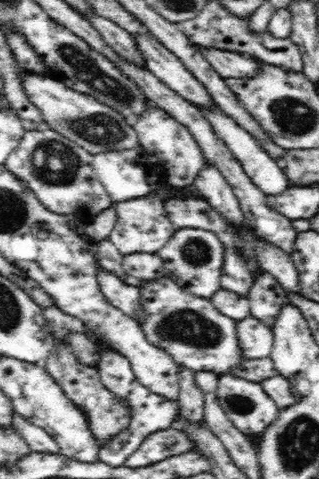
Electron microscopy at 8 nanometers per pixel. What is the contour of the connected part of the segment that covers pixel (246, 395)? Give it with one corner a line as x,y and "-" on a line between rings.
228,372
219,374
217,401
229,421
247,435
259,435
274,422
279,407
262,387
261,382
241,379

